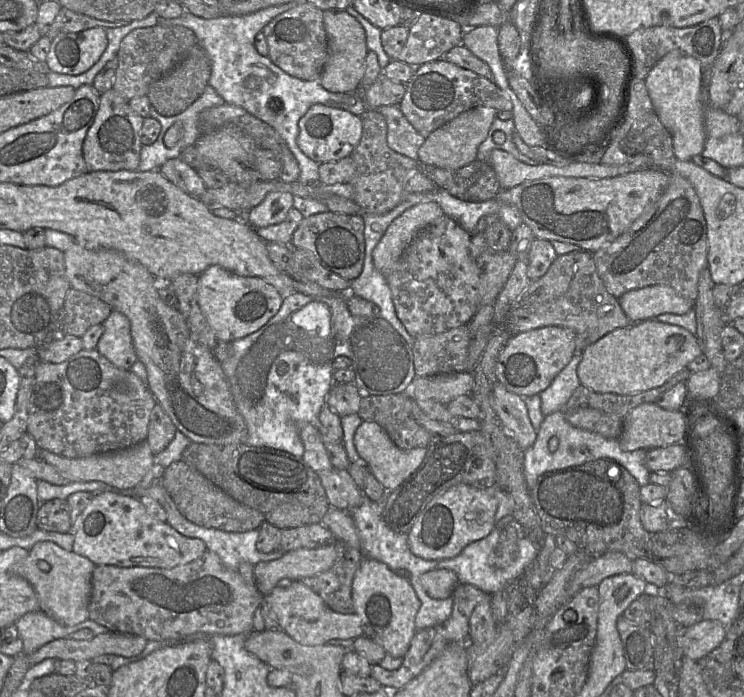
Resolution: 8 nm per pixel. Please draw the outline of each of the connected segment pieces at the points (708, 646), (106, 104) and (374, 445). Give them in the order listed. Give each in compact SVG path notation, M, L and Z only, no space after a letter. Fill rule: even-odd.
M701 620L681 634L681 655L698 661L725 639L727 627L716 620Z
M112 88L100 94L97 114L82 145L87 171L137 171L142 147L140 130L143 120L142 116L132 110L128 100L118 95Z
M363 421L360 424L355 432L354 444L360 458L371 468L378 481L388 492L396 489L420 466L427 451L423 447L410 450L398 448L387 432L374 421Z

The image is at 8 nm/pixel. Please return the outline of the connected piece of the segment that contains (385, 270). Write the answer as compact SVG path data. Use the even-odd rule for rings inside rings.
M434 201L419 203L395 218L372 252L375 268L387 277L418 233L442 218L441 207Z

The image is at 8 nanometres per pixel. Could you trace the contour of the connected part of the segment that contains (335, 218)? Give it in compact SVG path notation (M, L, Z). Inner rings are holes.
M324 212L304 217L293 233L290 245L314 254L321 265L343 279L353 281L361 274L365 259L365 222L360 214Z

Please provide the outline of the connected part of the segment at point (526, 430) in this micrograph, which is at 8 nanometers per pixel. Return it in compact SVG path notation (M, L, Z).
M500 382L493 386L492 407L500 423L511 433L522 450L530 448L537 438L524 399L508 391Z

